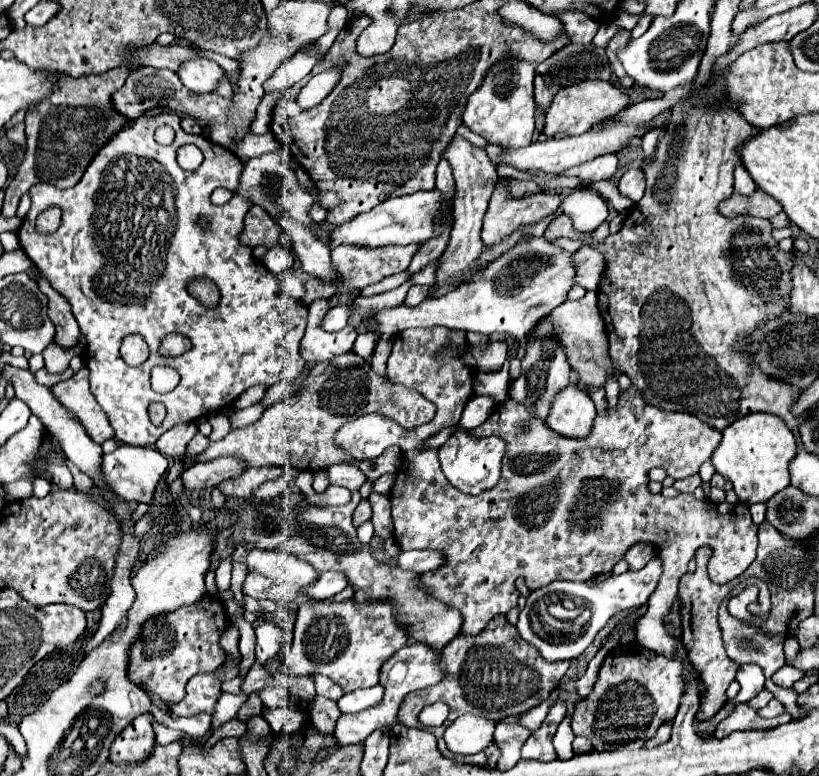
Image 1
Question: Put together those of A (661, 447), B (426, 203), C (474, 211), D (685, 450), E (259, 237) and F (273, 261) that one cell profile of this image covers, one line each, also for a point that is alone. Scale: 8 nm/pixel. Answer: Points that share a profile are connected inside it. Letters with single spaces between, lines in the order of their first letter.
A D
B
C
E
F

